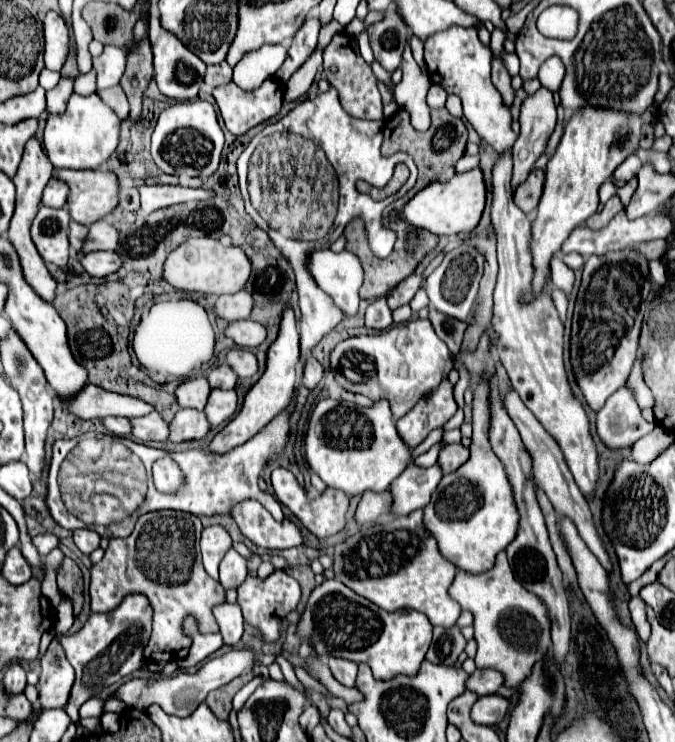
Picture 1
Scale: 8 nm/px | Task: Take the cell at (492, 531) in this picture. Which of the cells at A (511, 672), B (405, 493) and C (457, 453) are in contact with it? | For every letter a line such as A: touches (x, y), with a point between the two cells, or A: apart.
A: touches (484, 570)
B: touches (433, 491)
C: touches (462, 464)

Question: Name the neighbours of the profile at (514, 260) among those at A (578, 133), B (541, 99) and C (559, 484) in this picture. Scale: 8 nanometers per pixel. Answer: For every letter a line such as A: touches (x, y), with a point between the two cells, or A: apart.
A: touches (532, 271)
B: touches (511, 172)
C: touches (553, 438)

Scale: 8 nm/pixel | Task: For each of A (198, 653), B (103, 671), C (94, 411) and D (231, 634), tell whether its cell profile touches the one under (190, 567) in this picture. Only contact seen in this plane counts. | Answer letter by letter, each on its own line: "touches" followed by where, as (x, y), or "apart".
A: touches (188, 651)
B: touches (152, 615)
C: apart
D: touches (214, 616)

